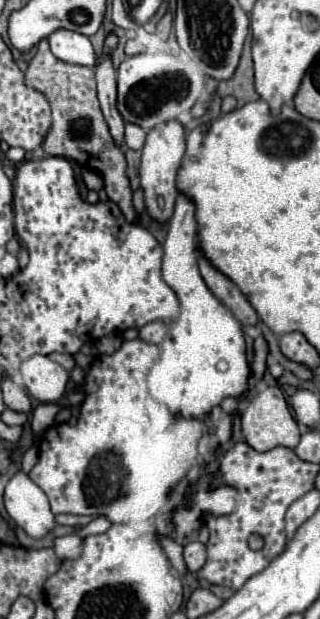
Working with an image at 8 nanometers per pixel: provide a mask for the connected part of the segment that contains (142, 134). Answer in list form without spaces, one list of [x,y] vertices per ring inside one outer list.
[[[126,123],[126,133],[124,133],[124,137],[126,137],[126,147],[130,147],[130,149],[142,149],[144,147],[144,143],[146,143],[146,131],[142,129],[142,127],[138,127],[138,125],[134,125],[134,123]]]

